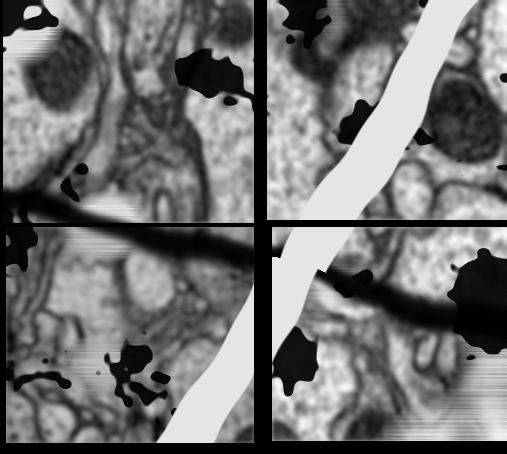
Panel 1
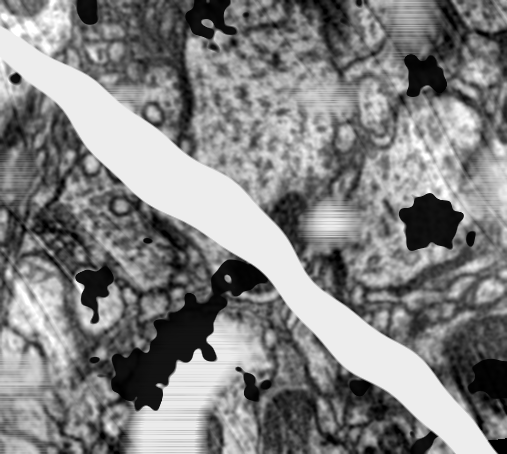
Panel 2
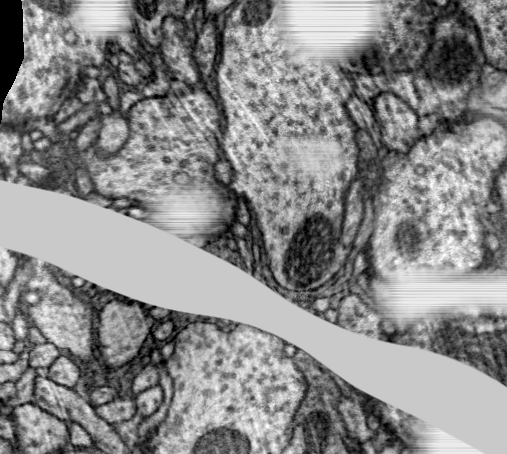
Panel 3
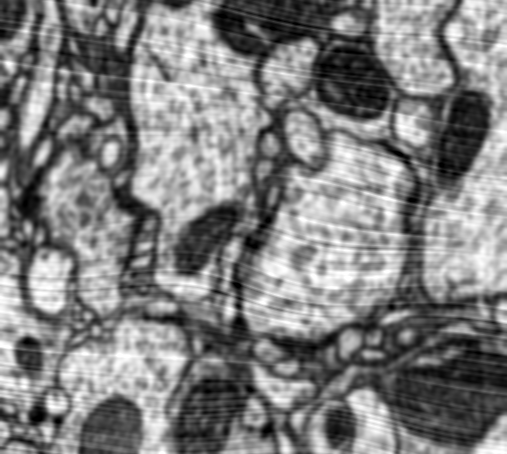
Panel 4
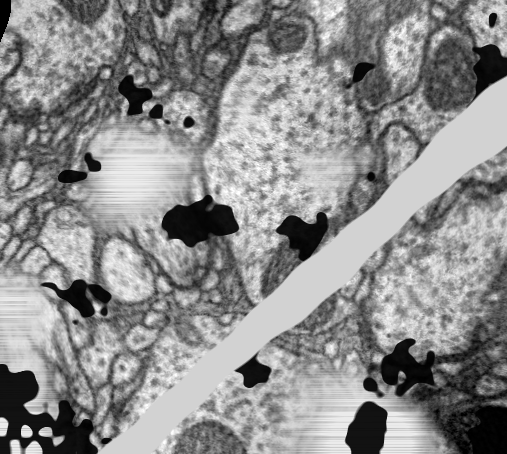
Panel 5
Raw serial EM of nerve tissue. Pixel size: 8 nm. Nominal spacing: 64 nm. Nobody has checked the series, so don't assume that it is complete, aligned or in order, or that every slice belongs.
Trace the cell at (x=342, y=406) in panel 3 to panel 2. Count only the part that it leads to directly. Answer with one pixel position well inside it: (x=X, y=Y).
(x=328, y=425)

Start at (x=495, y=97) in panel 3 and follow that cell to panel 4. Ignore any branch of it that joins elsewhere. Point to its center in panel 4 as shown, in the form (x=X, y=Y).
(x=414, y=125)

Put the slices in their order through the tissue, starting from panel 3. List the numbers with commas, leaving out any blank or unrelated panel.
3, 5, 2, 1, 4

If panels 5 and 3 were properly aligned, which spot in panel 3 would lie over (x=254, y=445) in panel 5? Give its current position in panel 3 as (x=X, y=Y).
(x=254, y=431)

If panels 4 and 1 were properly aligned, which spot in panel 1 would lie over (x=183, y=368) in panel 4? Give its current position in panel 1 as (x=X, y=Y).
(x=347, y=395)

